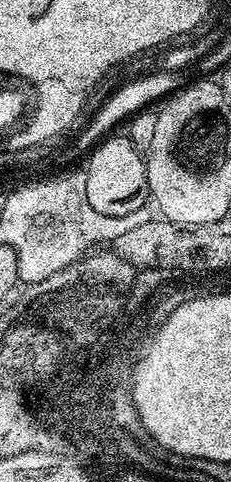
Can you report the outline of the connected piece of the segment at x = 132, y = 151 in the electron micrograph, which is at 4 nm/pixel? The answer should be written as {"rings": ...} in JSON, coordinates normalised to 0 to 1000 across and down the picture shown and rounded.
{"rings":[[[450,286],[372,324],[368,349],[381,367],[368,373],[368,400],[385,409],[385,425],[403,425],[420,442],[455,442],[455,450],[541,454],[580,448],[580,438],[610,436],[632,421],[645,421],[636,340],[623,324],[576,303],[563,288],[481,286]]]}

